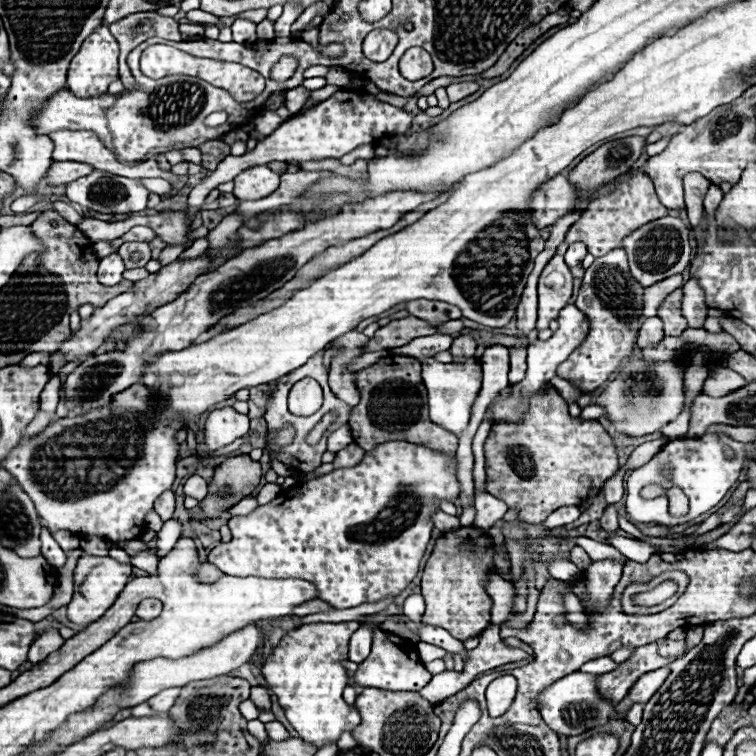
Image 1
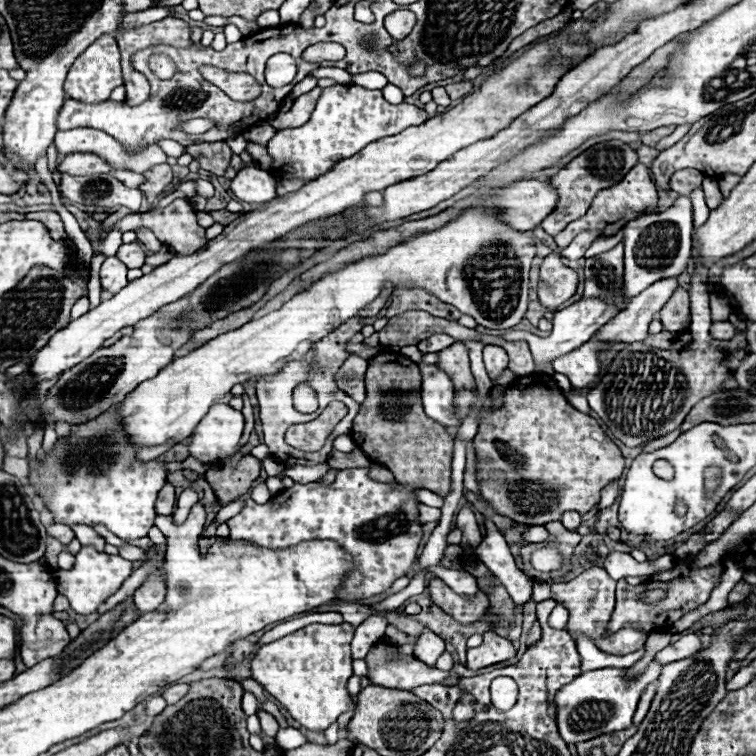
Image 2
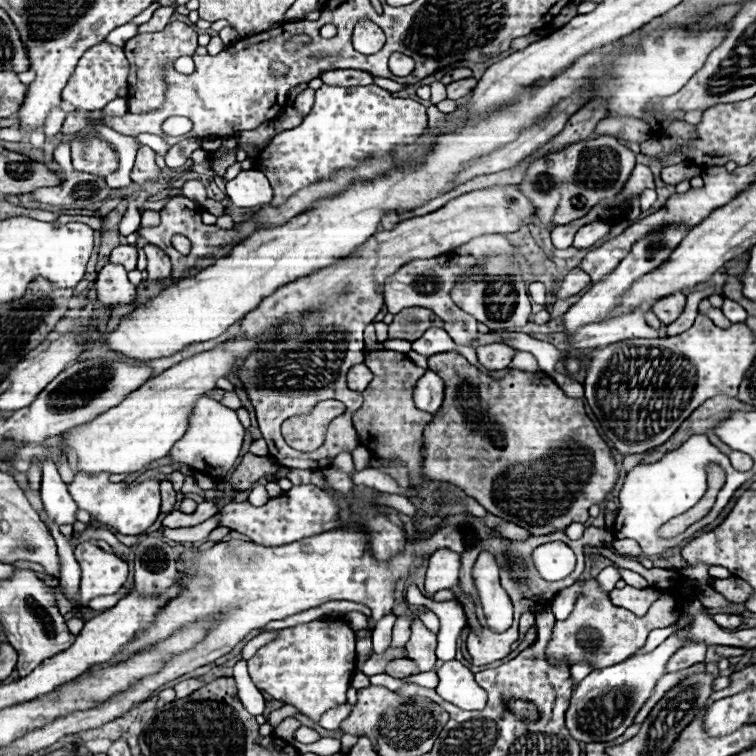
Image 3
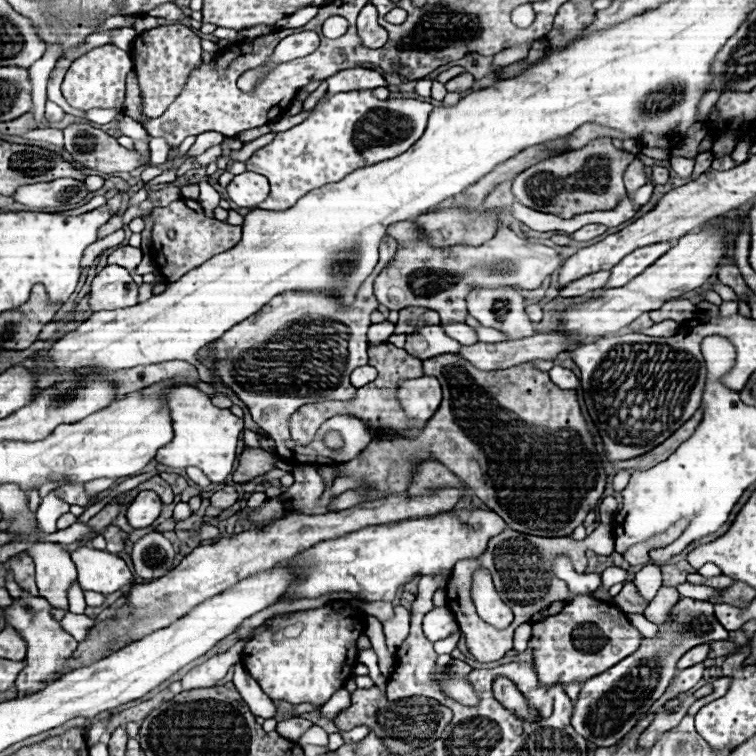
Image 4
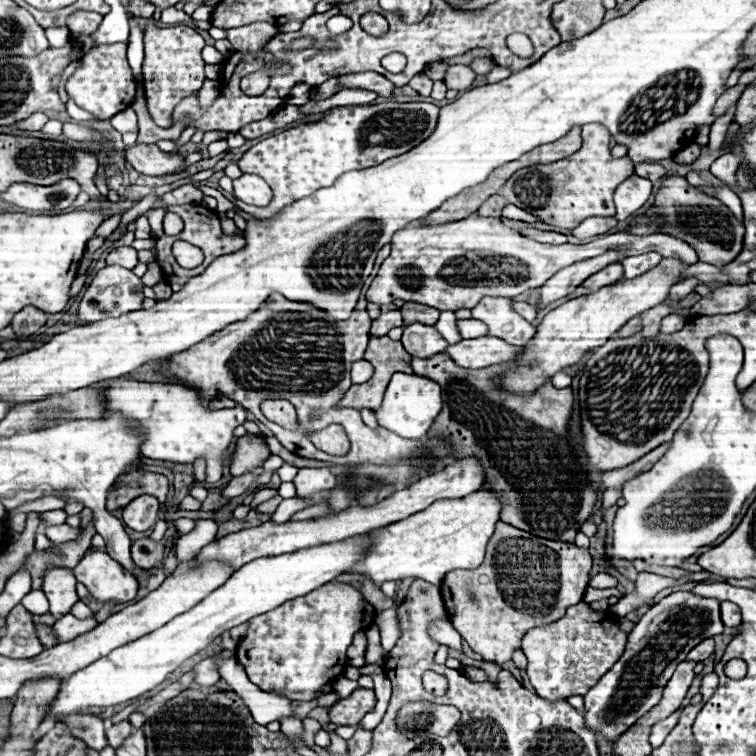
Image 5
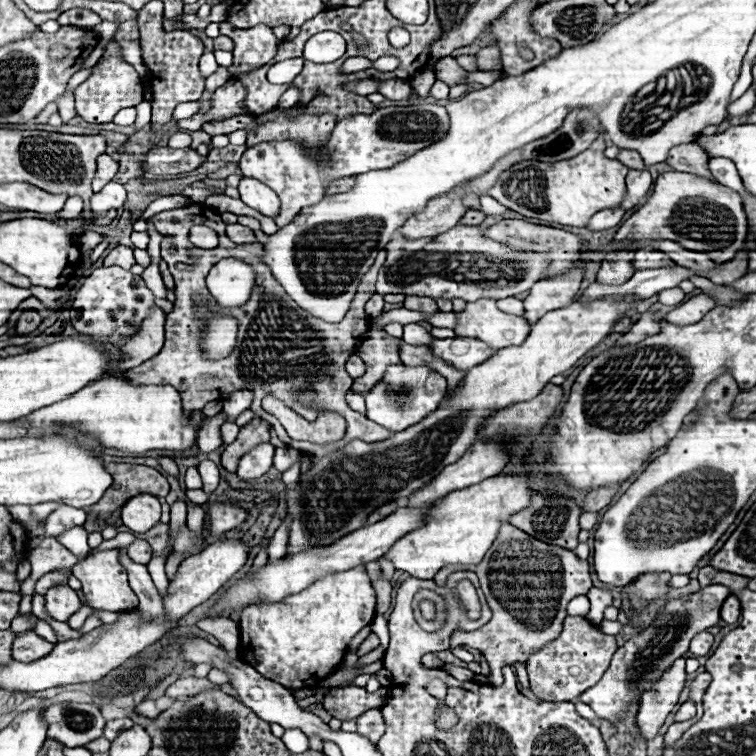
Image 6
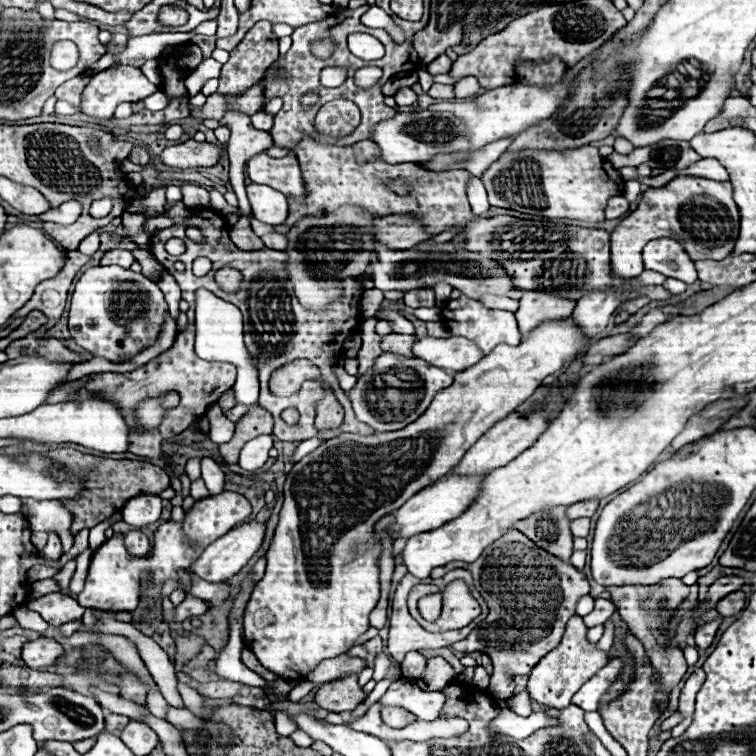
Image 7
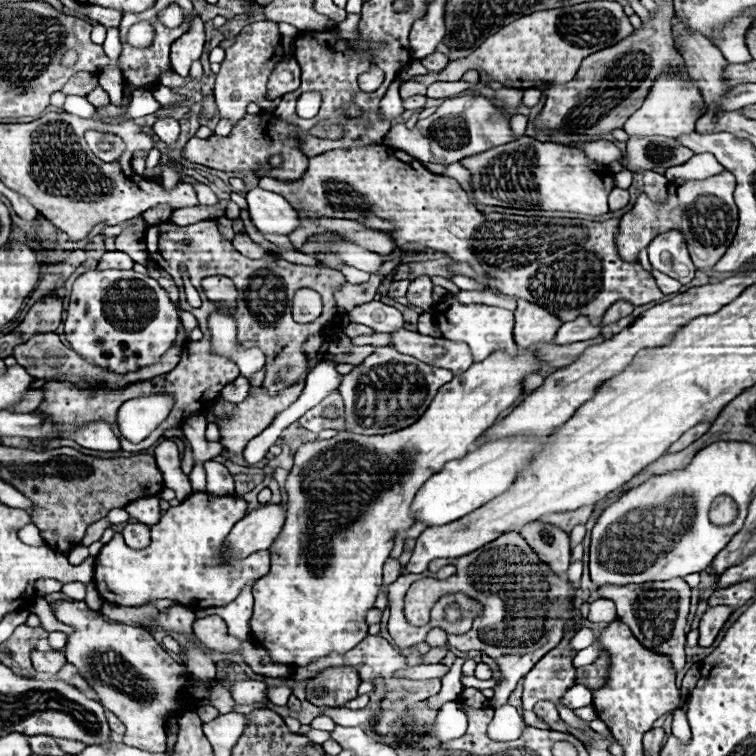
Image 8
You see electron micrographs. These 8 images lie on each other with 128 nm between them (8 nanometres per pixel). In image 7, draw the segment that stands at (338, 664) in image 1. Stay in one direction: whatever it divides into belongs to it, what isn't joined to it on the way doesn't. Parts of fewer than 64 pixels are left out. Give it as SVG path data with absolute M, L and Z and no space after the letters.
M572 318L560 320L560 322L540 324L518 346L500 344L488 356L484 356L478 364L466 368L464 372L456 372L454 384L450 388L444 388L442 392L438 392L438 396L434 396L430 408L414 424L408 424L406 428L402 428L398 432L382 432L382 434L370 434L370 436L346 434L346 438L344 436L338 436L338 438L332 438L332 440L322 442L314 452L310 452L308 456L304 456L300 462L296 462L292 466L292 470L288 472L288 476L286 476L286 484L284 484L284 506L282 506L282 512L280 512L280 522L276 526L276 534L272 538L270 552L266 552L266 560L268 560L266 574L254 586L254 592L252 592L252 596L248 600L248 606L246 606L246 612L244 612L246 646L256 654L256 658L262 662L262 666L268 668L268 670L272 670L272 672L276 672L276 674L280 674L286 680L302 682L304 676L308 672L312 672L322 660L328 660L328 658L336 658L336 656L346 654L354 646L354 642L368 630L368 614L374 610L374 606L376 606L376 602L380 598L380 564L378 564L378 560L380 560L380 554L382 554L382 544L378 544L378 538L374 534L374 524L380 518L384 518L388 514L394 514L416 492L420 492L422 488L434 484L438 478L446 476L462 460L462 456L466 454L466 450L486 432L486 428L490 428L492 424L496 424L498 420L502 420L504 416L508 416L510 412L514 412L522 402L526 402L536 392L536 388L542 386L542 380L546 376L550 376L552 372L556 372L564 364L570 364L580 354L580 350L586 344L588 344L586 336L582 336L582 332L578 332L578 328L574 328Z

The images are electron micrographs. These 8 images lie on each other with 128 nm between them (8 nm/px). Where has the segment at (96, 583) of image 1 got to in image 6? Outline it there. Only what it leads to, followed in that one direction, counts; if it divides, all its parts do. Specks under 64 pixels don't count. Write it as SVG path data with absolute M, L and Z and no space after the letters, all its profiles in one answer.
M102 550L96 554L86 556L82 562L72 566L72 574L82 582L82 592L86 596L86 604L96 610L110 610L110 612L122 612L122 610L135 609L139 602L132 588L128 586L128 574L124 566L120 564L120 550Z

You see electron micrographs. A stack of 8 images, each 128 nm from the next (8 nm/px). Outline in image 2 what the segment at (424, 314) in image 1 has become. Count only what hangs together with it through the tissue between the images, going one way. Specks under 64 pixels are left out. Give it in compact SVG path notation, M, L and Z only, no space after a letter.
M396 288L392 292L392 302L386 308L386 318L392 318L406 310L424 310L438 318L446 318L446 320L454 320L454 322L462 316L454 306L434 298L434 294L430 294L422 288Z

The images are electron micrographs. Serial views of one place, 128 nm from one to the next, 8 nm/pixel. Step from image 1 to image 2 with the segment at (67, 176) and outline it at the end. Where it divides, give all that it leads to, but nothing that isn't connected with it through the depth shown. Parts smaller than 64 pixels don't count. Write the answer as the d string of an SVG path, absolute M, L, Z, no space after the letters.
M76 152L76 154L70 154L66 156L60 166L58 166L58 172L66 172L66 174L72 174L72 176L88 176L88 174L108 174L112 170L112 166L102 160L100 156L94 156L94 154L82 154L82 152Z

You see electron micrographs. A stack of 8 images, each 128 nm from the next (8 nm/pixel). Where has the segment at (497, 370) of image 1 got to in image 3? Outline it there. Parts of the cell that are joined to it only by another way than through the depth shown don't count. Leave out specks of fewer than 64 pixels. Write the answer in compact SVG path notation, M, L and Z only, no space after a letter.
M486 344L486 346L476 348L478 362L482 362L482 366L488 368L488 370L508 368L516 352L518 350L514 350L514 348L506 346L506 344Z

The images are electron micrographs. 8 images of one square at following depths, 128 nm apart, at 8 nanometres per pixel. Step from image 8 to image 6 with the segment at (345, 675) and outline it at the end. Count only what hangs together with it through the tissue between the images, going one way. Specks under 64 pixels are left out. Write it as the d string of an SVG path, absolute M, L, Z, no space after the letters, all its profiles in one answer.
M344 686L344 688L330 688L324 694L324 708L340 720L358 718L362 712L370 708L382 707L388 702L387 688L381 687L374 693L369 693L360 686Z

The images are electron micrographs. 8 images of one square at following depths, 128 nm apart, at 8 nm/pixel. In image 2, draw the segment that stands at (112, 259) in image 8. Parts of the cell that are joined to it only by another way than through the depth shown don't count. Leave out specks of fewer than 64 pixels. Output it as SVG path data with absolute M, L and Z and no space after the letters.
M132 242L132 244L122 244L116 252L116 258L120 262L124 262L128 268L140 268L144 264L146 252L142 250L142 246L138 242Z

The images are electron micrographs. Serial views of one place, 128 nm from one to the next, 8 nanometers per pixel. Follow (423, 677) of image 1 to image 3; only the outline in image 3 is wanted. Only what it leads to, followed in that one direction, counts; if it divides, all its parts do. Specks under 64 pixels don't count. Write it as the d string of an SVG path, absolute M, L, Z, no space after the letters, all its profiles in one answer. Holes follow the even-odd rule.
M398 658L398 660L392 660L388 666L386 666L386 674L394 676L394 678L406 678L406 676L412 676L412 674L418 674L418 668L414 662L406 660L406 658ZM448 660L438 672L440 696L462 710L482 710L486 706L486 692L476 684L474 672L458 660Z

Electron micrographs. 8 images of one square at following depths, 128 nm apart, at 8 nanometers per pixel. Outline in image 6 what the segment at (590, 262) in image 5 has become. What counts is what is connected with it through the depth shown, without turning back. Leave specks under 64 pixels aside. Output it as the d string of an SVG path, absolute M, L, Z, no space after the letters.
M576 268L576 270L572 270L564 276L538 280L532 286L528 298L524 300L524 318L526 318L526 322L534 324L546 312L570 306L574 302L574 296L580 290L582 276L584 276L584 270Z

